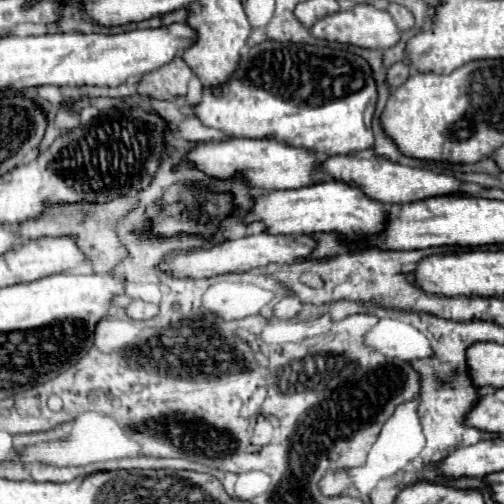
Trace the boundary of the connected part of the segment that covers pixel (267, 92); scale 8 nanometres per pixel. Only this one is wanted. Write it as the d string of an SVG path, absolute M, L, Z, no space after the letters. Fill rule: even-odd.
M262 42L242 54L240 68L236 68L224 88L204 90L204 98L194 108L194 114L204 126L220 128L234 138L288 140L288 144L304 144L304 148L316 148L316 152L324 152L324 156L336 156L374 148L372 116L376 102L376 80L370 64L362 56L340 48Z

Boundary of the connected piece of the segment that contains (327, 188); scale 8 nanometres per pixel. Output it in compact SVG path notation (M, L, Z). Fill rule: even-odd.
M324 180L308 188L298 190L276 190L256 198L254 210L246 216L246 222L264 222L270 234L316 234L336 232L344 238L380 234L388 224L388 210L368 198L358 186L350 186L342 180Z

